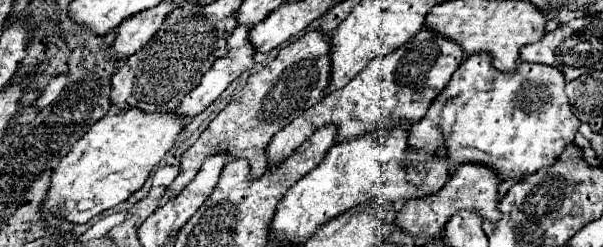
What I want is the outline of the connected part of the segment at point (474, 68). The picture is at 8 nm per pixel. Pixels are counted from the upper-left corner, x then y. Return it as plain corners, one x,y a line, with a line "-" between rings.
471,55
431,103
427,115
411,125
409,149
419,155
421,163
445,147
449,175
463,163
477,163
493,167
501,183
509,179
521,181
553,165
575,139
581,123
573,115
563,89
565,79
555,67
519,63
515,71
501,73
493,71
489,55

